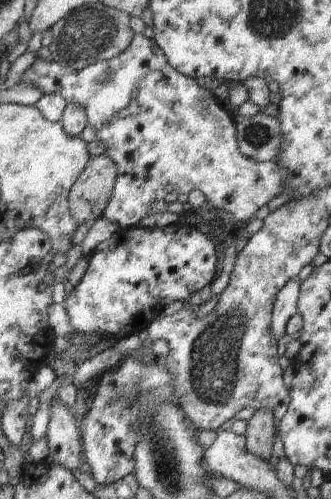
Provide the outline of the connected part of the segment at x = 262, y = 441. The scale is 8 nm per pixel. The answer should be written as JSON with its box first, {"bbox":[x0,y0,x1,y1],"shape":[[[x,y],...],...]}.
{"bbox":[245,408,277,462],"shape":[[[267,408],[256,409],[247,421],[245,439],[248,452],[269,462],[276,434],[277,426],[272,412]]]}

